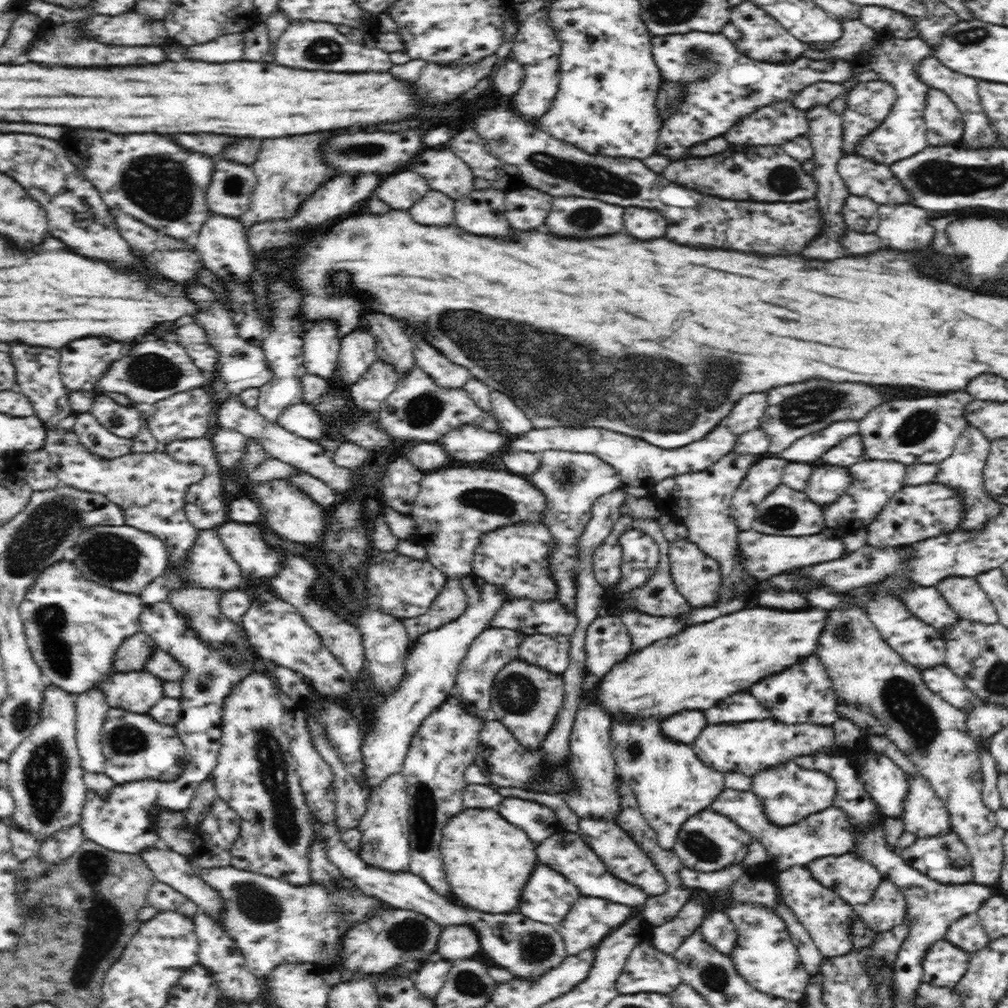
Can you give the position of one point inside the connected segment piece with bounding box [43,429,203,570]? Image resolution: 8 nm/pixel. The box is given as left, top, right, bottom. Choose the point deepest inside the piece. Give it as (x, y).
(149, 486)

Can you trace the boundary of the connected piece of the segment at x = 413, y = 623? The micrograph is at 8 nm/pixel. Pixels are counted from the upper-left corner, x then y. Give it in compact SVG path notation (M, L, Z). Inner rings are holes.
M457 577L448 578L432 606L420 616L404 620L411 647L418 636L456 620L467 607L467 596Z

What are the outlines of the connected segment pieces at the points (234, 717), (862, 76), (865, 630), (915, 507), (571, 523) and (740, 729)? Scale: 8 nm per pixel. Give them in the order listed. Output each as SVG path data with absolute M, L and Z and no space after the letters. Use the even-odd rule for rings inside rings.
M254 672L232 686L222 706L221 745L217 766L210 779L215 783L220 800L225 801L241 819L239 838L228 852L230 864L238 870L256 872L294 886L304 886L310 884L311 880L308 850L317 836L319 824L312 819L313 814L305 802L298 777L298 764L289 751L290 739L282 726L284 711L278 694L280 689L269 673Z
M889 37L888 40L877 43L871 52L864 53L852 62L853 77L849 78L849 82L844 83L843 94L829 102L829 107L832 110L836 110L836 114L844 114L844 110L846 110L846 94L858 84L869 82L868 80L883 80L889 83L894 86L898 98L892 110L878 125L878 128L869 132L855 146L857 155L872 159L880 164L891 165L897 160L918 154L929 145L924 120L928 86L920 82L916 72L914 72L914 66L922 58L926 58L930 54L932 54L930 46L924 40L920 40L920 38L904 40L904 38Z
M844 606L828 612L826 628L818 640L816 652L819 661L826 667L831 680L837 702L853 704L875 716L885 727L885 736L906 754L918 767L919 774L932 785L936 796L944 802L949 812L951 830L960 837L971 854L972 878L976 884L998 887L1002 865L1005 860L1002 838L1005 831L998 827L996 813L990 811L982 801L983 775L981 770L982 754L967 732L966 714L959 708L948 704L936 692L932 692L920 669L910 666L886 641L881 637L877 628L868 620L866 611L860 606ZM844 624L850 630L852 640L842 642L836 638L838 626Z
M936 482L906 485L885 504L886 508L882 508L882 512L864 527L867 536L866 545L874 548L900 547L948 534L958 529L965 513L961 494L945 484Z
M544 450L540 453L540 466L526 478L546 497L546 510L542 524L550 531L556 546L550 554L550 573L558 585L558 596L568 612L575 612L577 593L578 558L577 540L583 535L591 517L594 501L612 491L624 487L616 469L601 458L589 452L566 452L565 450Z
M754 720L744 724L710 724L691 742L696 756L706 766L718 772L742 772L746 776L758 775L760 770L772 768L793 760L802 754L839 751L835 746L832 725L782 724L774 720Z

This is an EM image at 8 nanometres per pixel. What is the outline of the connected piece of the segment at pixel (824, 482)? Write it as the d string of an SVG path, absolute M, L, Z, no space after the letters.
M822 466L816 468L810 476L808 486L804 492L810 496L812 502L820 506L828 506L836 502L836 496L842 496L850 486L850 472L840 466Z

